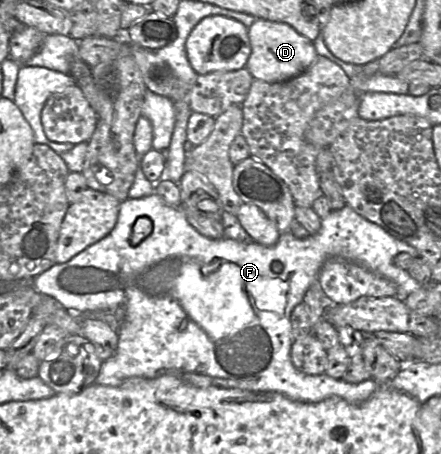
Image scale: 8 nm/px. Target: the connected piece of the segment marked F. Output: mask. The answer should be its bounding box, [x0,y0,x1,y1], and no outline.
[33,193,422,404]

